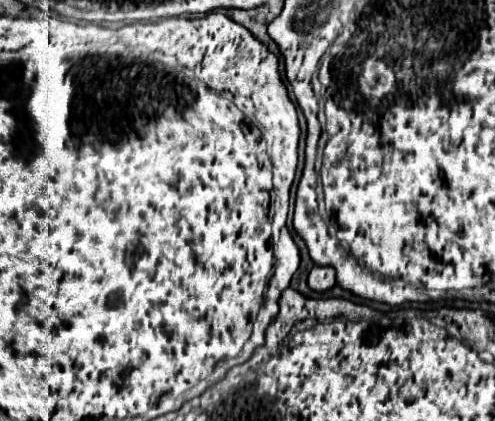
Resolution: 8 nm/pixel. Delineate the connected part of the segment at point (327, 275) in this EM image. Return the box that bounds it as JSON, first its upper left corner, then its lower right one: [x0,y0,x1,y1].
[308,267,336,293]

